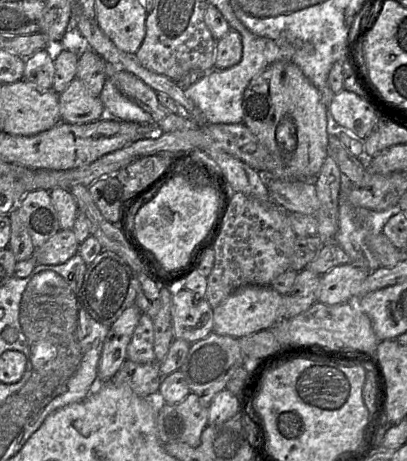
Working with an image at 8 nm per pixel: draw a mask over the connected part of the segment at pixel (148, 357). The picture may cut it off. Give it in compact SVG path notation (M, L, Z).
M141 314L132 339L127 347L127 359L140 364L156 362L154 353L154 324L146 314Z

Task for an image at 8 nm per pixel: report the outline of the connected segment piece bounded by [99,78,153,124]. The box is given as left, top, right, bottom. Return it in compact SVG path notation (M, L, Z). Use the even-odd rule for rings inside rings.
M108 78L104 83L99 98L105 107L106 115L110 117L139 124L153 124L151 115L124 96Z

